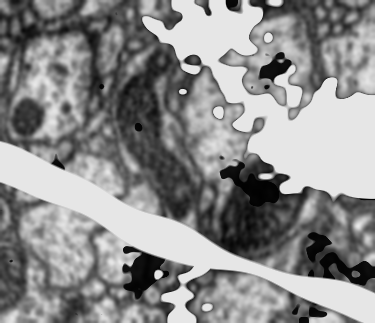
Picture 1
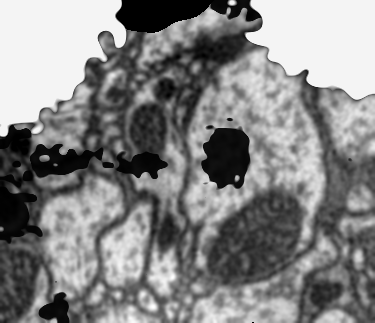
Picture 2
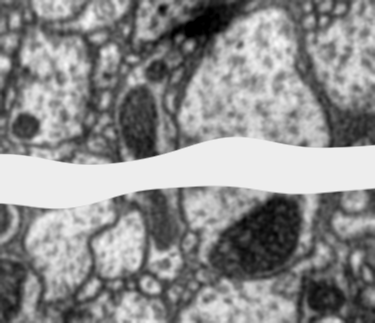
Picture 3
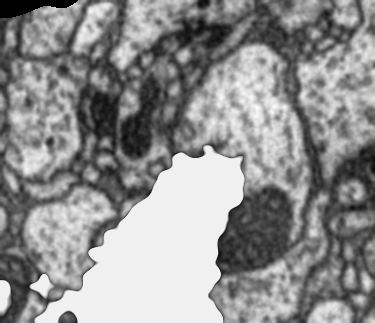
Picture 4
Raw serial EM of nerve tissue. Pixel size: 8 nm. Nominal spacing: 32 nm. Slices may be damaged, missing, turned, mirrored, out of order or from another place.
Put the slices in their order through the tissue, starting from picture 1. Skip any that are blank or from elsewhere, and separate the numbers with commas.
1, 3, 2, 4

